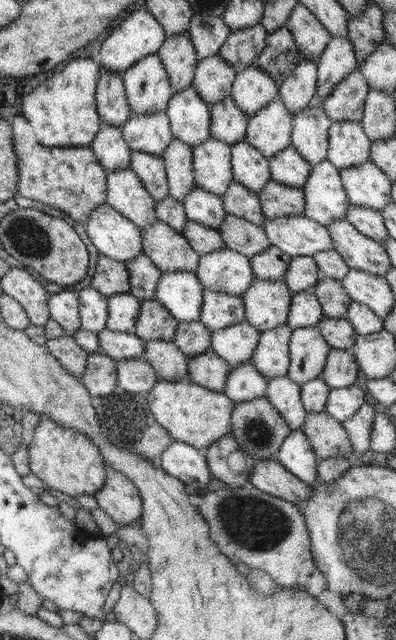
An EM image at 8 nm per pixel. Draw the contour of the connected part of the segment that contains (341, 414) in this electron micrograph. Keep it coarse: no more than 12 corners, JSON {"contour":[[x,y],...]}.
{"contour":[[356,383],[330,388],[325,412],[343,423],[365,403]]}

